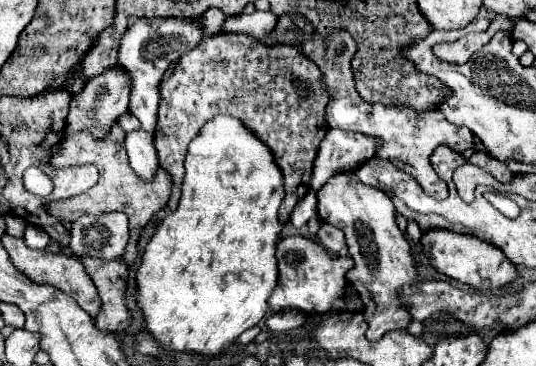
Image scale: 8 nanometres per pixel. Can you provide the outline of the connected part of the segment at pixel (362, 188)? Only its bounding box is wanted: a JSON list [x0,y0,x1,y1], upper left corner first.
[316,173,418,341]

